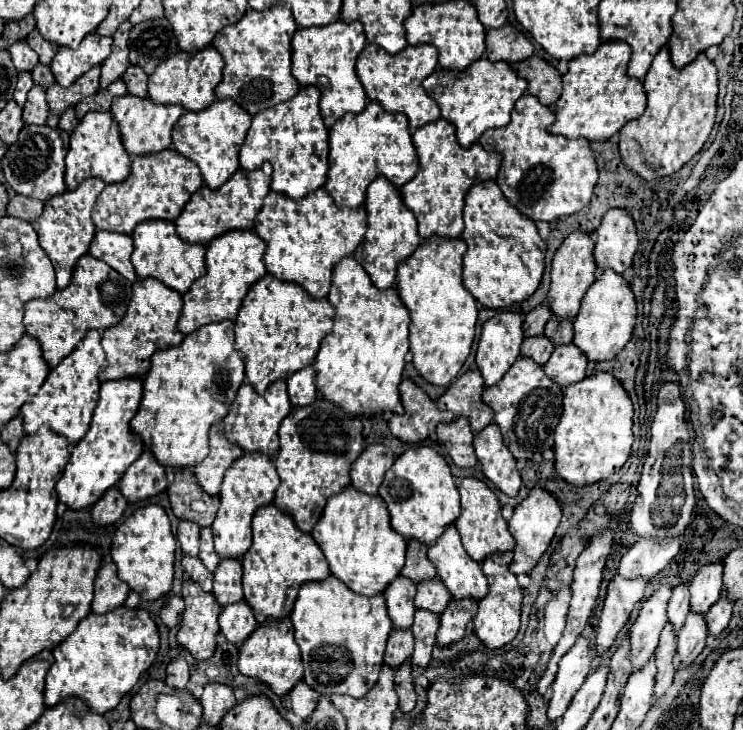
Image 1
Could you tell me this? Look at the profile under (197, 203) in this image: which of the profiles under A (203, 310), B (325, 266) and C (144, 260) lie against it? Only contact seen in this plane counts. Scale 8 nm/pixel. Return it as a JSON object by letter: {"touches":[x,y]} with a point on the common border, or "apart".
{"A":{"touches":[227,232]},"B":{"touches":[259,210]},"C":{"touches":[185,240]}}

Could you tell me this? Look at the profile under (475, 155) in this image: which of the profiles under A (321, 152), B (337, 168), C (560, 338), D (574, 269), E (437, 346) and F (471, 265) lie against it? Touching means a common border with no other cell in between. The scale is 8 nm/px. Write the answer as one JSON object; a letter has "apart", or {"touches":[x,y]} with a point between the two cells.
{"A":"apart","B":{"touches":[417,161]},"C":"apart","D":"apart","E":{"touches":[440,237]},"F":{"touches":[464,202]}}

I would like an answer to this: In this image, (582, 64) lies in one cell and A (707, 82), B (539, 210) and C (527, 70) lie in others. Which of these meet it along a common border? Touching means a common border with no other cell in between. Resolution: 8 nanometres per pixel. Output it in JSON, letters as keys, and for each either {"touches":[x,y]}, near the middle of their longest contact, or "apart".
{"A":{"touches":[643,110]},"B":{"touches":[561,134]},"C":{"touches":[561,90]}}

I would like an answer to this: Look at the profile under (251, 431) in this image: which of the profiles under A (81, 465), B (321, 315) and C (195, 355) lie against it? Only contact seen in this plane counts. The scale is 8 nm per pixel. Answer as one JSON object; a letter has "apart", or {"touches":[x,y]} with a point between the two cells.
{"A":"apart","B":{"touches":[266,389]},"C":{"touches":[232,401]}}

